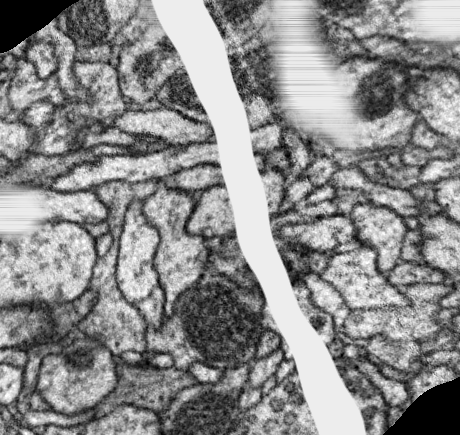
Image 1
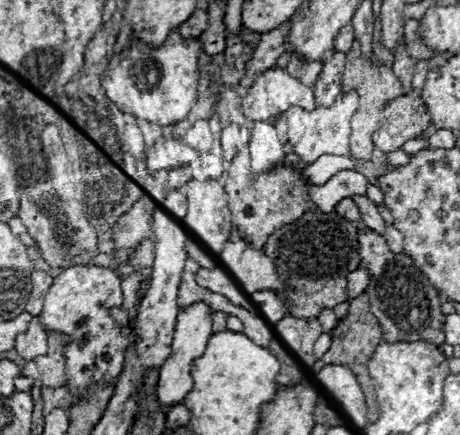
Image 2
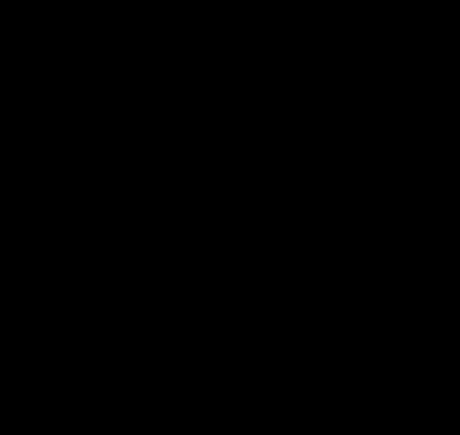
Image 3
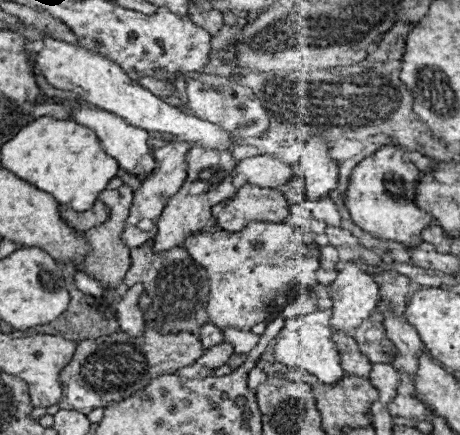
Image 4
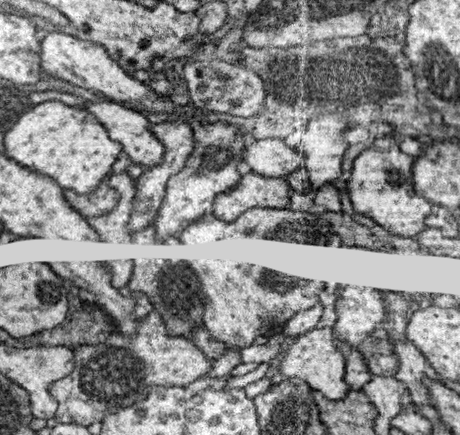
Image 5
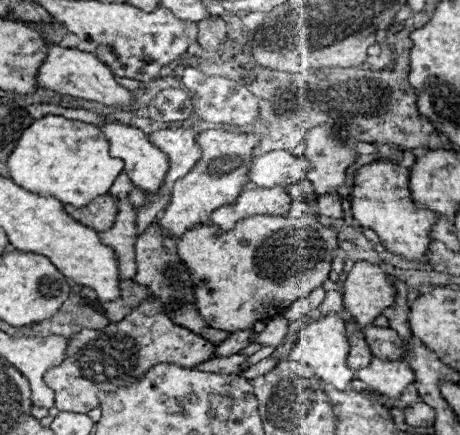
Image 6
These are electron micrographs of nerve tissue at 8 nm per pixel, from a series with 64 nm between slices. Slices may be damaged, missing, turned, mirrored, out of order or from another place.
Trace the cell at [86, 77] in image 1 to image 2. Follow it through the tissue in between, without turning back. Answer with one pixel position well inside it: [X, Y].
[86, 301]

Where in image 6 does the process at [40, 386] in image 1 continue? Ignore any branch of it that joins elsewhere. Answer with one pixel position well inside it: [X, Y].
[24, 288]

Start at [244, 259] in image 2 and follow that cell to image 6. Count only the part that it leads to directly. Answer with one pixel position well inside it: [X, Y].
[216, 180]

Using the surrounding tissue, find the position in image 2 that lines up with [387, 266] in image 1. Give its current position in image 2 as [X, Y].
[313, 104]

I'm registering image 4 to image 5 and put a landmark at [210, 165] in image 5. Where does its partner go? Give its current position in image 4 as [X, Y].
[210, 179]

